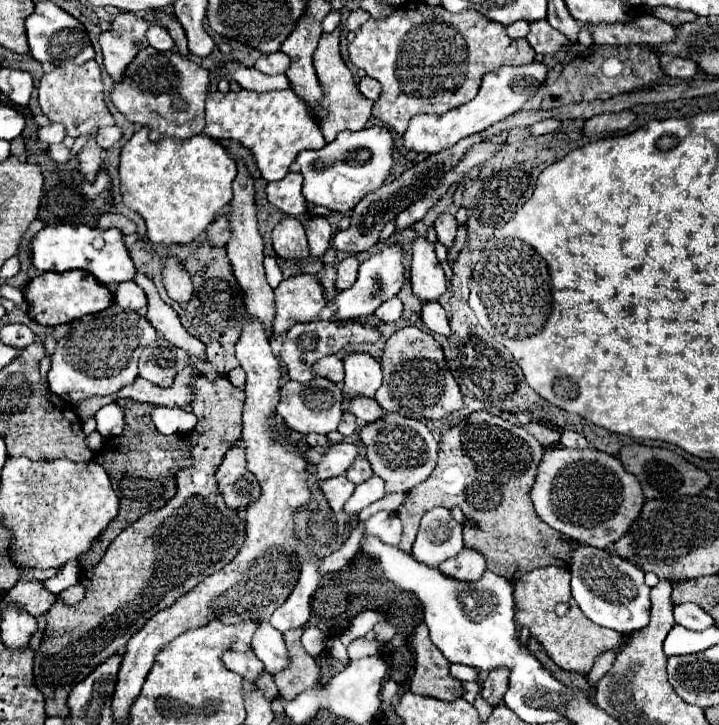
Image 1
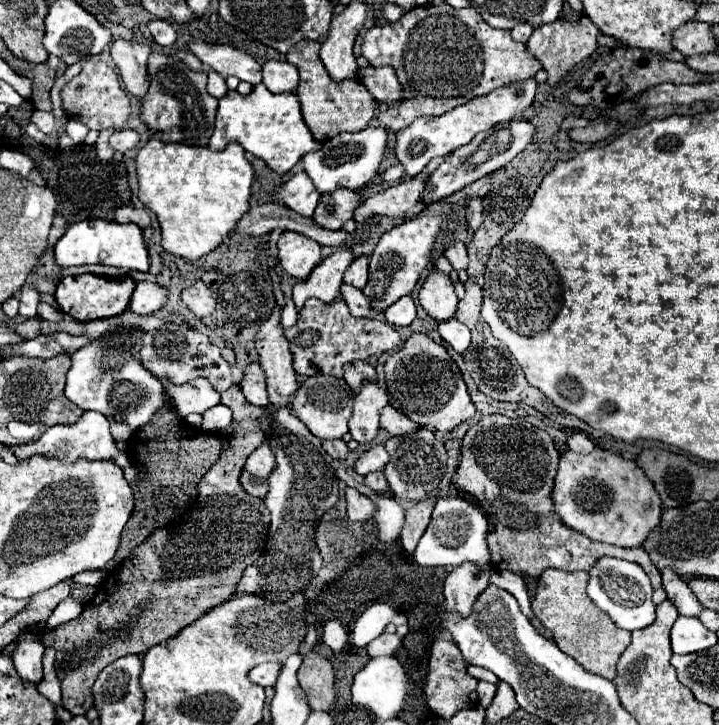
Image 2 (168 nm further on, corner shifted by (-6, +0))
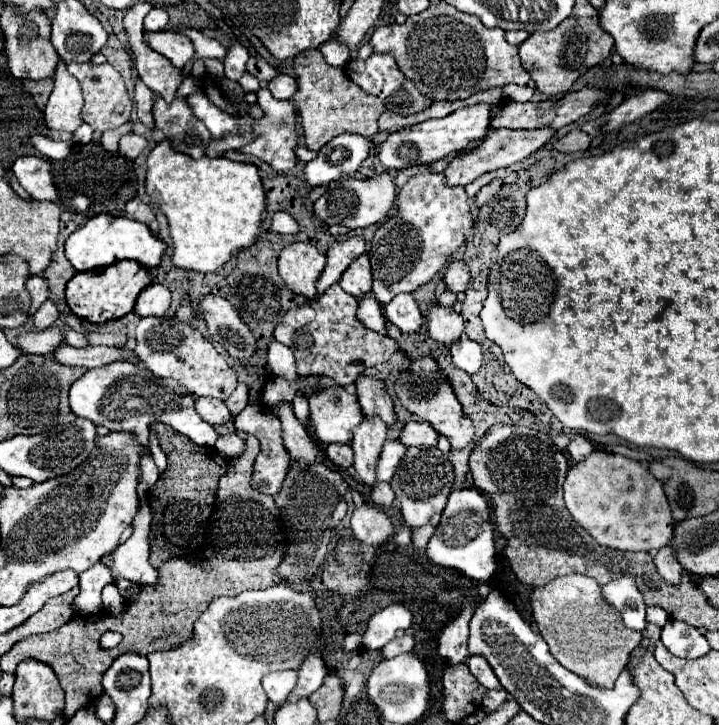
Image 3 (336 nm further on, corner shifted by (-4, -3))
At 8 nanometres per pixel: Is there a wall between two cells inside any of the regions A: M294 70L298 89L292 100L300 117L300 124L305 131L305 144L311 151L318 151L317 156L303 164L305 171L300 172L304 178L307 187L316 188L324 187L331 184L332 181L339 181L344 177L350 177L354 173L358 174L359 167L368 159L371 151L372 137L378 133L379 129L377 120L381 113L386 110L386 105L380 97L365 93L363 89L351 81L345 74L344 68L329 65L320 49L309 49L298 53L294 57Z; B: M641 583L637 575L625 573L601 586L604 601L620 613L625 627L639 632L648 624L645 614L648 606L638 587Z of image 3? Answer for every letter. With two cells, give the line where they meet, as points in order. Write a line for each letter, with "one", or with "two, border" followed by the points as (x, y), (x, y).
A: two, border (370, 139), (353, 132), (343, 132), (331, 138), (318, 151)
B: one

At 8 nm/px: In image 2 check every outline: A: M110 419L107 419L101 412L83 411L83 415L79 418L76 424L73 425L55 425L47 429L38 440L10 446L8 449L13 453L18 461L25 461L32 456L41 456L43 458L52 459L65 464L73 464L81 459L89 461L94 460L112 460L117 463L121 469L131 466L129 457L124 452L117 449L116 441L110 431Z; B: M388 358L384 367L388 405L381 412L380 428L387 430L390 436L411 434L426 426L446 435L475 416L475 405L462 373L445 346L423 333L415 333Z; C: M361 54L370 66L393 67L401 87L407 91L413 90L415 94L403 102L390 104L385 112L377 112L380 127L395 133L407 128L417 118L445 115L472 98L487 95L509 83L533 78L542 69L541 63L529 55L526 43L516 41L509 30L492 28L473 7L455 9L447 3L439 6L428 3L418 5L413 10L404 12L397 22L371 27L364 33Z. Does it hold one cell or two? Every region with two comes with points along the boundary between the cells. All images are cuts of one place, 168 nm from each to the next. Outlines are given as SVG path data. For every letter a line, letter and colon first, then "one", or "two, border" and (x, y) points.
A: one
B: two, border (388, 405), (392, 405), (422, 426)
C: one

